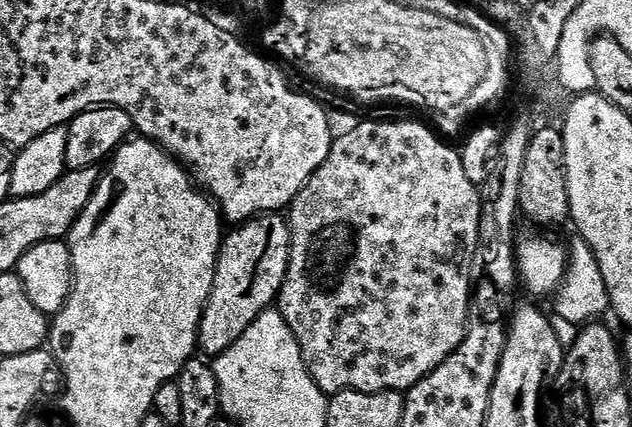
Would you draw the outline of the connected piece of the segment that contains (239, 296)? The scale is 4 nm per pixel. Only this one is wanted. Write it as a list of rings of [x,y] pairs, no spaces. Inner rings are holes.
[[[262,214],[235,229],[224,236],[220,245],[214,285],[200,321],[202,334],[227,333],[228,342],[239,338],[259,313],[274,304],[283,288],[291,250],[290,224],[282,214]]]

